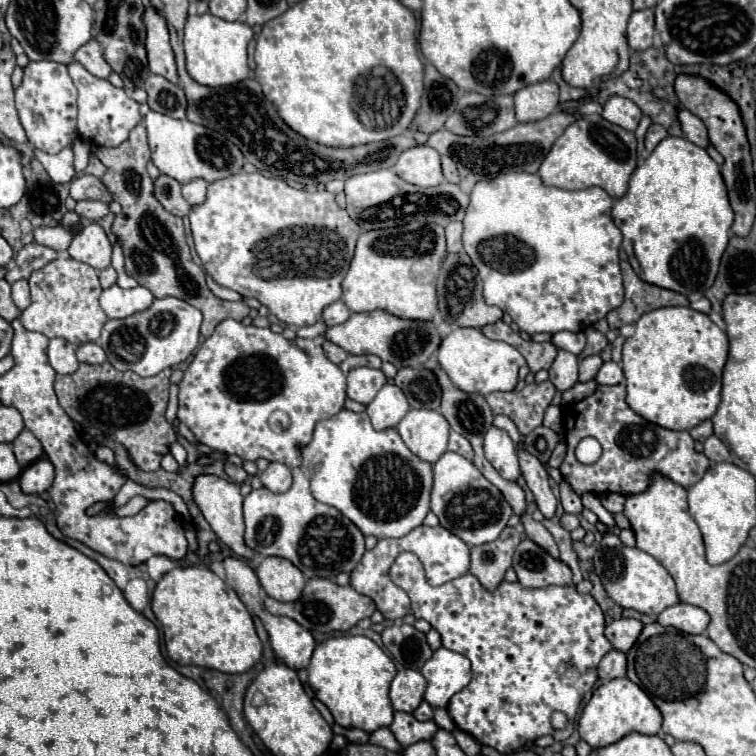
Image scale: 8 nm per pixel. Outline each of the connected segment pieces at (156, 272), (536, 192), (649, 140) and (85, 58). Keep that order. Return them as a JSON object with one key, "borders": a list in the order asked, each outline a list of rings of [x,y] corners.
{"borders":[[[[136,125],[130,137],[122,145],[112,149],[94,145],[92,153],[108,167],[108,171],[102,177],[102,183],[122,205],[122,211],[116,215],[112,223],[112,231],[122,241],[126,273],[134,277],[142,287],[146,287],[158,299],[176,297],[200,309],[204,315],[200,333],[204,337],[210,337],[216,325],[224,319],[242,321],[244,317],[248,317],[250,307],[246,303],[222,301],[208,289],[204,271],[190,257],[190,249],[184,239],[182,219],[168,213],[154,197],[154,181],[146,173],[146,163],[150,161],[150,149],[148,149],[144,125]]],[[[504,173],[496,179],[480,181],[470,193],[468,213],[464,217],[464,251],[484,281],[486,303],[500,307],[530,335],[586,331],[612,309],[620,307],[624,301],[620,273],[622,233],[610,213],[612,197],[600,187],[580,191],[546,187],[536,173]]],[[[650,125],[648,127],[648,131],[646,131],[646,151],[650,153],[650,151],[654,151],[654,147],[664,139],[664,137],[668,137],[668,131],[662,127],[662,125]]],[[[96,39],[88,41],[86,45],[82,45],[82,47],[76,51],[74,59],[76,59],[86,71],[90,71],[90,73],[92,73],[94,77],[98,77],[98,79],[108,79],[108,75],[112,73],[112,67],[106,63],[106,59],[104,59],[104,55],[102,55],[102,47],[100,47],[100,43],[98,43]]]]}

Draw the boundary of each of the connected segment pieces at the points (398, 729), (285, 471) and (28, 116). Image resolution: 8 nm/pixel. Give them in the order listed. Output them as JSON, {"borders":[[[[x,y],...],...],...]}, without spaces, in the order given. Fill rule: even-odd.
{"borders":[[[[394,713],[394,721],[388,725],[388,729],[404,747],[408,747],[412,743],[432,739],[438,731],[438,725],[434,721],[416,721],[410,713]]],[[[270,463],[268,469],[262,471],[258,477],[264,483],[264,487],[274,493],[284,493],[292,485],[292,473],[284,463]]],[[[30,61],[28,67],[24,69],[24,81],[16,89],[16,109],[20,115],[20,123],[28,135],[28,141],[46,153],[58,153],[64,147],[72,145],[74,139],[78,137],[76,133],[76,97],[78,91],[66,71],[66,65],[56,65],[54,61]]]]}

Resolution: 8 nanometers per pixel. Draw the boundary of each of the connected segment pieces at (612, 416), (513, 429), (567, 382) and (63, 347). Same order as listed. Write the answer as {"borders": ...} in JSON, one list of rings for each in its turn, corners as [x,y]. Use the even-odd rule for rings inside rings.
{"borders":[[[[622,383],[598,385],[590,397],[572,405],[566,415],[566,445],[568,453],[560,471],[578,495],[588,491],[620,495],[642,493],[650,483],[648,477],[652,471],[660,471],[674,483],[688,489],[700,481],[710,467],[708,457],[694,449],[694,439],[688,431],[672,431],[636,415],[626,403],[626,387]],[[584,437],[596,437],[602,443],[602,455],[592,465],[584,465],[574,457],[574,447]]],[[[496,415],[494,425],[496,425],[496,427],[500,427],[500,429],[504,429],[504,431],[508,431],[508,433],[512,435],[512,441],[514,441],[514,443],[518,443],[518,441],[520,441],[518,427],[514,425],[514,421],[512,421],[510,417],[506,417],[506,415]]],[[[558,351],[552,367],[548,369],[554,387],[564,393],[578,381],[578,357],[568,351]]],[[[50,339],[48,361],[56,373],[74,373],[80,365],[76,359],[76,347],[64,339]]]]}

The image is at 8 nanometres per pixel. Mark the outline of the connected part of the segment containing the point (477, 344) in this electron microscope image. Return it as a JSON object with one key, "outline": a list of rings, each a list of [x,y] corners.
{"outline":[[[458,327],[446,335],[438,349],[438,361],[458,389],[484,397],[494,391],[514,391],[518,385],[518,371],[522,365],[526,365],[526,359],[518,349],[504,341],[488,339],[480,329],[474,327]]]}

